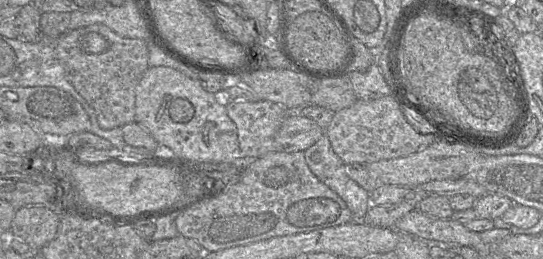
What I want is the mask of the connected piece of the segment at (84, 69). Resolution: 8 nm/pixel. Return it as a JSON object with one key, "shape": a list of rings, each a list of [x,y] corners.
{"shape":[[[96,23],[68,30],[58,38],[41,32],[40,42],[53,45],[67,80],[95,110],[101,128],[113,129],[135,122],[135,89],[149,68],[145,41],[120,37],[106,25]]]}

